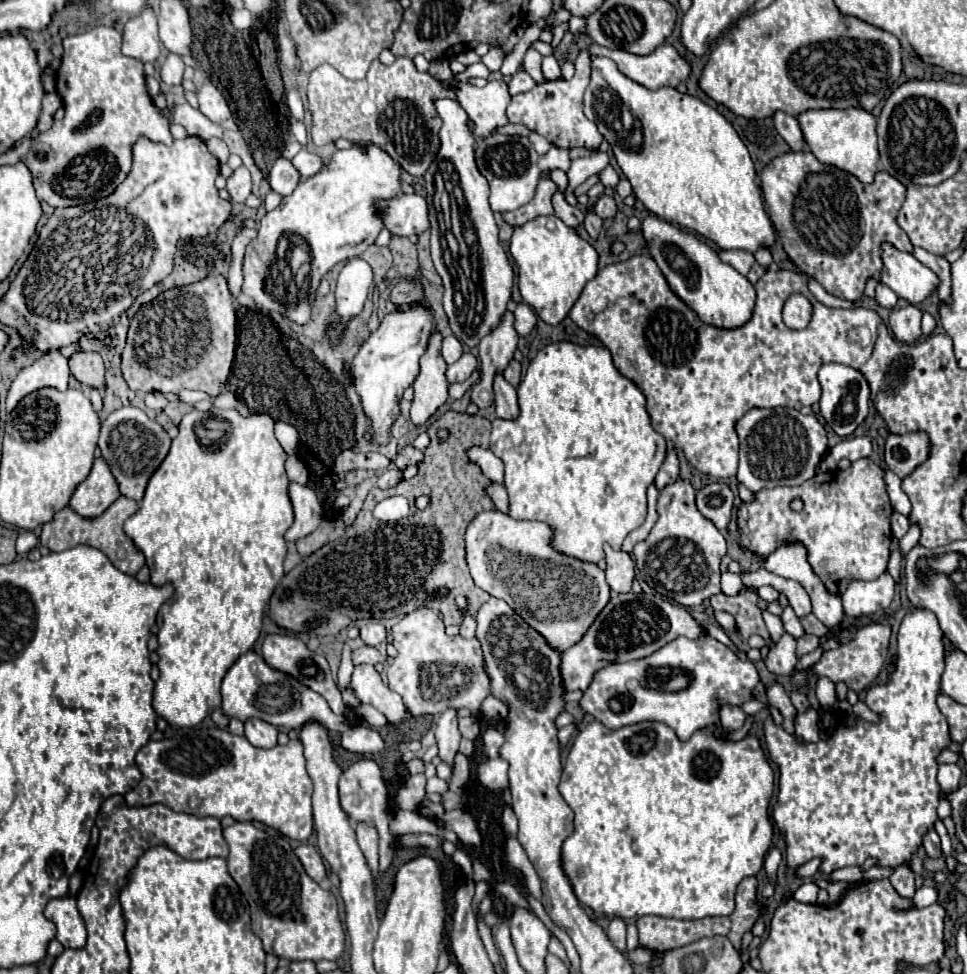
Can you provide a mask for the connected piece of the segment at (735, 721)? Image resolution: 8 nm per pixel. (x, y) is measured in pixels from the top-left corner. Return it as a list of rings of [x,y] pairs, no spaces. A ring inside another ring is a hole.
[[[720,704],[718,716],[720,716],[720,726],[724,730],[738,730],[738,728],[742,728],[742,724],[746,720],[746,714],[738,706],[732,706],[732,704]]]

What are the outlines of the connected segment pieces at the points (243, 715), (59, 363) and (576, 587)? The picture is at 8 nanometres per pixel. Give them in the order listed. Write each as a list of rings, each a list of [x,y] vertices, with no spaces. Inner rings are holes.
[[[252,650],[242,654],[232,664],[232,668],[226,672],[226,676],[222,680],[220,708],[228,718],[238,718],[240,722],[246,722],[250,718],[258,718],[258,720],[264,720],[272,726],[286,726],[286,728],[298,730],[304,722],[318,720],[328,730],[334,730],[334,732],[346,732],[346,728],[348,728],[346,718],[336,716],[330,710],[328,702],[320,694],[316,694],[314,690],[304,686],[298,678],[292,678],[284,672],[270,668],[264,662],[264,658]],[[262,690],[266,690],[266,692],[262,692]]]
[[[46,352],[42,358],[38,358],[32,366],[20,370],[14,384],[8,390],[6,408],[8,412],[30,392],[52,386],[56,390],[66,390],[70,378],[68,358],[64,358],[60,352]]]
[[[490,510],[478,514],[466,530],[466,560],[478,588],[486,590],[494,598],[506,600],[506,604],[510,604],[510,608],[514,608],[514,612],[518,612],[518,616],[522,616],[522,620],[526,620],[526,624],[530,624],[530,628],[534,628],[550,644],[550,648],[564,652],[586,634],[590,624],[608,604],[610,586],[596,564],[554,552],[550,540],[554,540],[554,530],[546,522],[514,520],[508,514]]]

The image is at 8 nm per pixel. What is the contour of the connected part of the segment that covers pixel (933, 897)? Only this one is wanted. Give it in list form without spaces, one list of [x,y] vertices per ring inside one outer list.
[[[922,886],[922,894],[914,894],[914,908],[930,906],[938,900],[938,888],[936,886]]]

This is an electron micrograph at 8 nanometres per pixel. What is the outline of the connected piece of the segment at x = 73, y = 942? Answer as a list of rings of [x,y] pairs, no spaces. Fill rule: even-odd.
[[[54,898],[48,902],[44,914],[56,924],[56,940],[64,948],[82,948],[86,944],[86,926],[78,912],[76,898]]]

